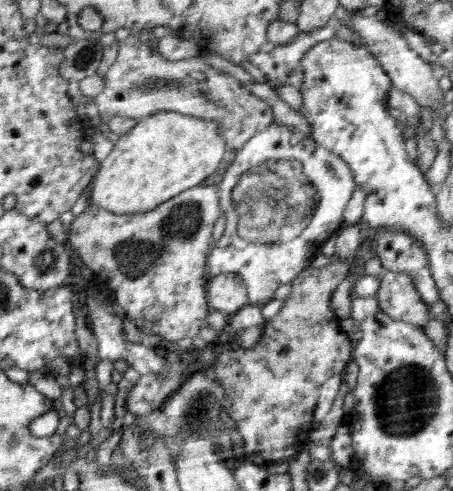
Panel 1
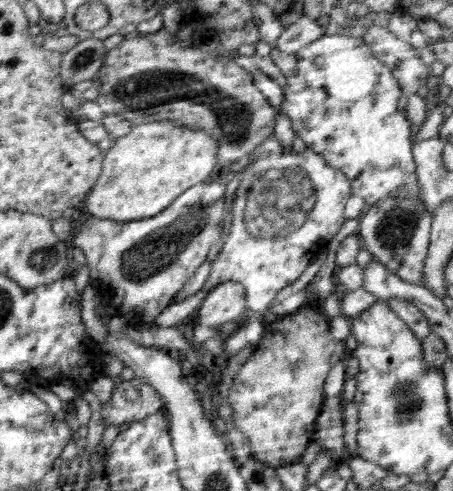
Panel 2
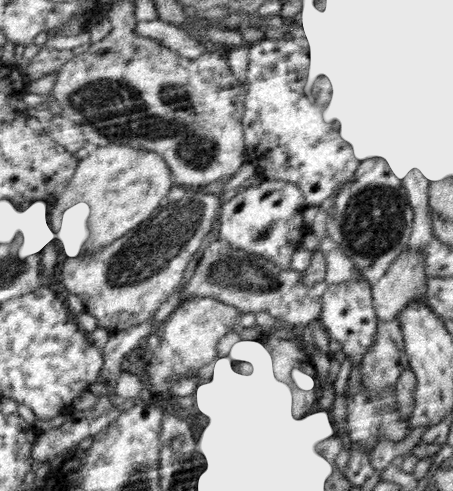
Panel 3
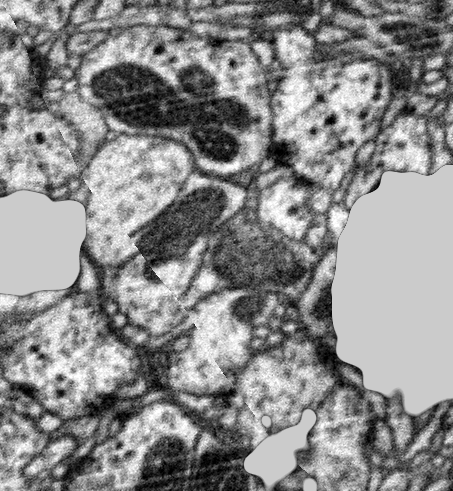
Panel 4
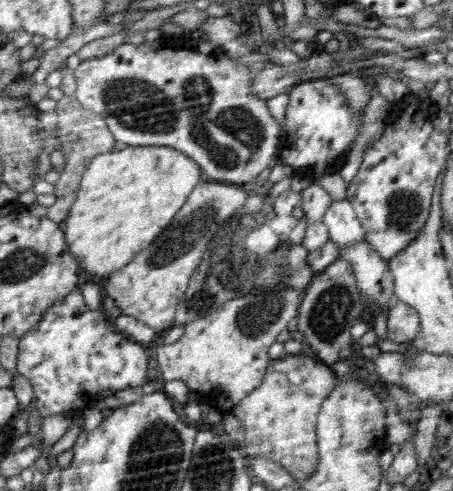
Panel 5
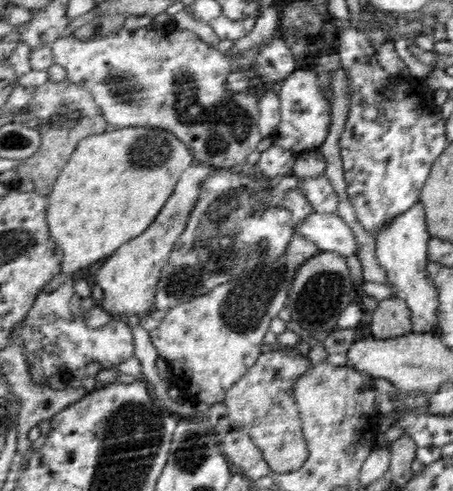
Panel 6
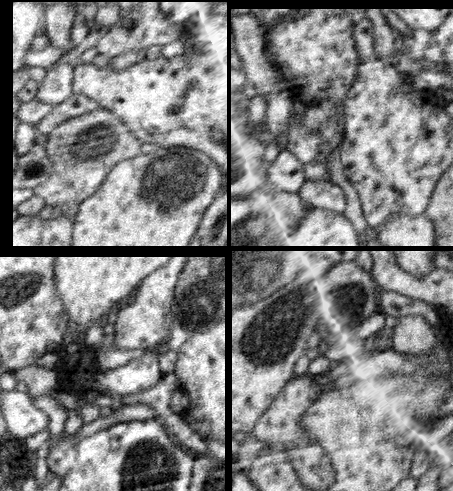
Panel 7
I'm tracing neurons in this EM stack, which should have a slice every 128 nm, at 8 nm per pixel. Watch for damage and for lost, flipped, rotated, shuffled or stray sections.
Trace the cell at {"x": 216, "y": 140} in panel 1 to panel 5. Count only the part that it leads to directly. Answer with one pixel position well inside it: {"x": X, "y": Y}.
{"x": 128, "y": 197}

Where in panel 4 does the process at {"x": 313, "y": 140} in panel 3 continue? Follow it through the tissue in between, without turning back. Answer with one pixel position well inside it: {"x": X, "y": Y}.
{"x": 324, "y": 110}

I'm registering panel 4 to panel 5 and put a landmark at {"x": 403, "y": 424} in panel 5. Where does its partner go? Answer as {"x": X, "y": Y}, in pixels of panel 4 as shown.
{"x": 398, "y": 416}

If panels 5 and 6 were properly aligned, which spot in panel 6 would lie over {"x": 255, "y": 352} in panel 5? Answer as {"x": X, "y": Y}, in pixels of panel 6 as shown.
{"x": 239, "y": 337}

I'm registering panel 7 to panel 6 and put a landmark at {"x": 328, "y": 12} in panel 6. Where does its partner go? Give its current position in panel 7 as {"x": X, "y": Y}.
{"x": 335, "y": 27}

